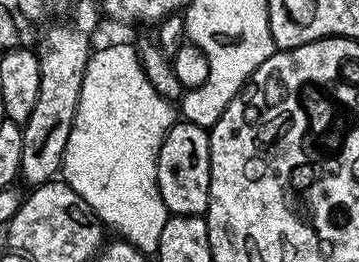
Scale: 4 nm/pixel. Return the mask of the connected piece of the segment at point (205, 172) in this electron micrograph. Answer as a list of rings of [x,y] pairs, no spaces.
[[[184,120],[174,121],[167,132],[163,144],[159,148],[157,161],[157,179],[159,192],[163,196],[163,204],[167,204],[170,215],[202,216],[209,212],[209,185],[211,184],[211,156],[209,155],[209,130],[199,124],[191,124]]]

